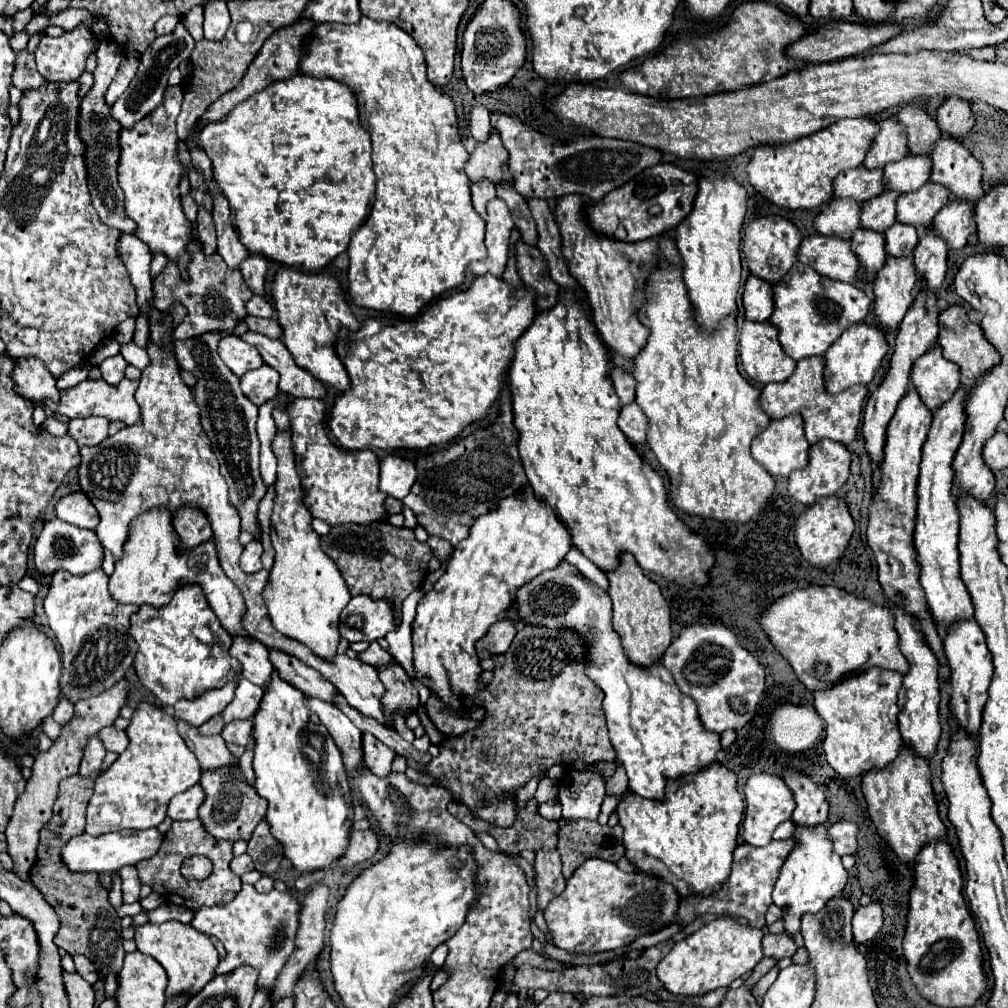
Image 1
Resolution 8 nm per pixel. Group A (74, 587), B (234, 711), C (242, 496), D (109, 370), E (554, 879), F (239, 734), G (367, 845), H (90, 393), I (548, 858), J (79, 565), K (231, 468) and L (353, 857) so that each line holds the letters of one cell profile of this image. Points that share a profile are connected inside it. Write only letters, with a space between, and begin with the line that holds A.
A
B
C K
D
E I
F
G L
H
J

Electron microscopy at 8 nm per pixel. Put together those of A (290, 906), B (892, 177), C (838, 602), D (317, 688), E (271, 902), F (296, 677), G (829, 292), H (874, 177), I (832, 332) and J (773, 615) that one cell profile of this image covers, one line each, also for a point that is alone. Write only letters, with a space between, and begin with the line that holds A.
A E
B
C J
D F
G I
H

